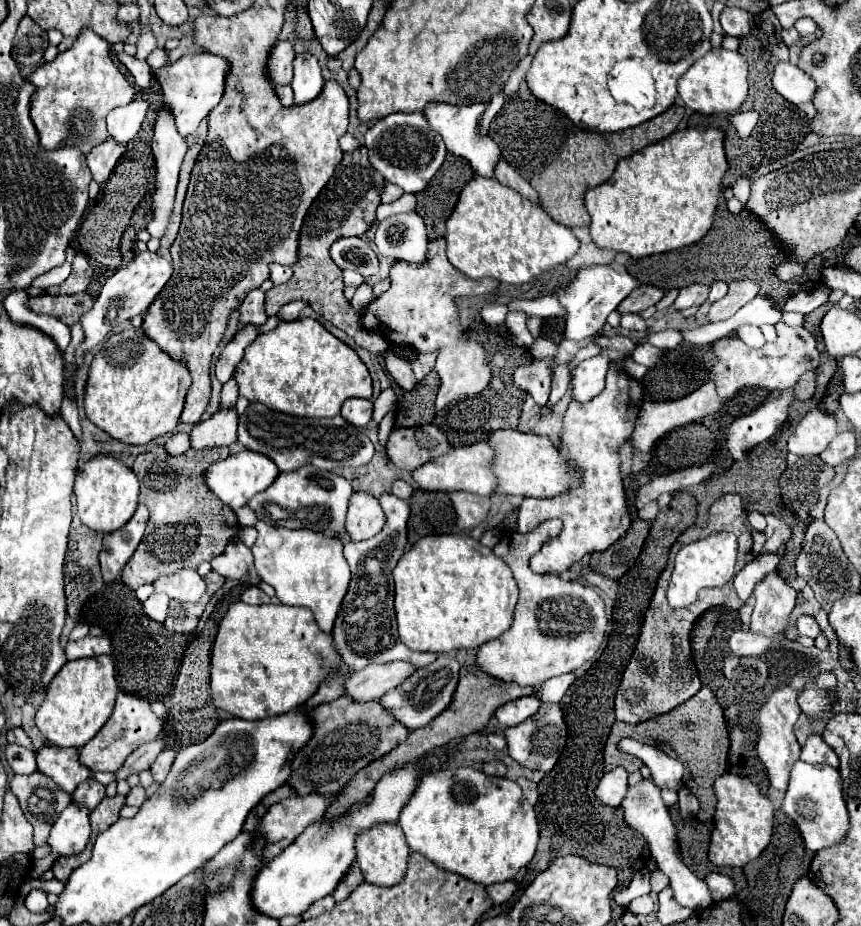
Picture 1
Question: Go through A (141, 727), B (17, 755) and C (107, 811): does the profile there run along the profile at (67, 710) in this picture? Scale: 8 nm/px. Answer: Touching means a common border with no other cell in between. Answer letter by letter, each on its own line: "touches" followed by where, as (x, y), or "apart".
A: touches (104, 723)
B: apart
C: apart

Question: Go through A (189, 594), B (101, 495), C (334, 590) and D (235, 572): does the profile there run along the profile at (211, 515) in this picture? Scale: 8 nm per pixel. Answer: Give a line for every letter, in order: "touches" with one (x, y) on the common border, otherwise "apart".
A: touches (186, 568)
B: touches (138, 483)
C: touches (237, 519)
D: touches (223, 548)

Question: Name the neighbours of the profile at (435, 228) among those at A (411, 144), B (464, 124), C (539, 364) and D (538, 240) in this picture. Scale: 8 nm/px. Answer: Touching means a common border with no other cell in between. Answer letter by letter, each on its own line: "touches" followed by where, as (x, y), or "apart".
A: touches (433, 175)
B: touches (464, 158)
C: apart
D: touches (455, 204)

